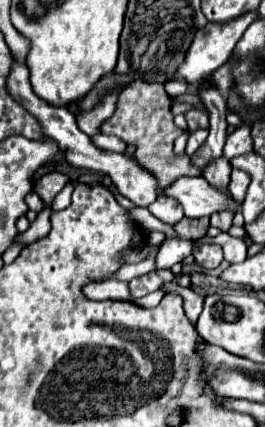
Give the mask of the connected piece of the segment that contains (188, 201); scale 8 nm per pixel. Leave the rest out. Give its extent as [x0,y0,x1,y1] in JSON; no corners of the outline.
[162,176,238,218]

